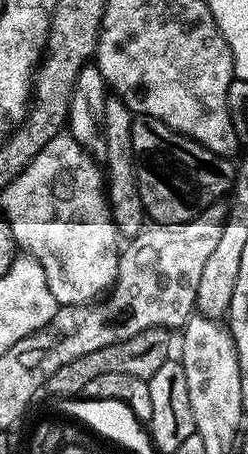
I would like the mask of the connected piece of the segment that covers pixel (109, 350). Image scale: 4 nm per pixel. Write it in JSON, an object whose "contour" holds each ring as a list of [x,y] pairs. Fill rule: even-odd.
{"contour":[[[150,328],[122,343],[113,343],[112,346],[104,346],[101,350],[81,355],[75,361],[60,366],[60,369],[52,374],[52,378],[46,381],[45,389],[56,394],[58,398],[74,398],[81,395],[85,383],[89,383],[89,380],[108,373],[129,374],[148,382],[151,376],[160,370],[163,362],[169,359],[168,336],[170,334],[167,329]]]}

